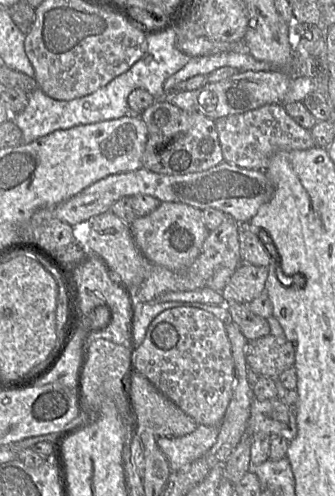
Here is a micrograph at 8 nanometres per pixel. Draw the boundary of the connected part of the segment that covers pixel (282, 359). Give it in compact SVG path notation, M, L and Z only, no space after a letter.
M269 334L248 342L246 362L258 376L278 379L281 373L294 367L295 349L284 336Z

